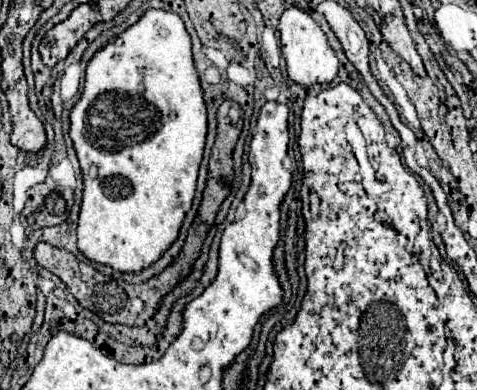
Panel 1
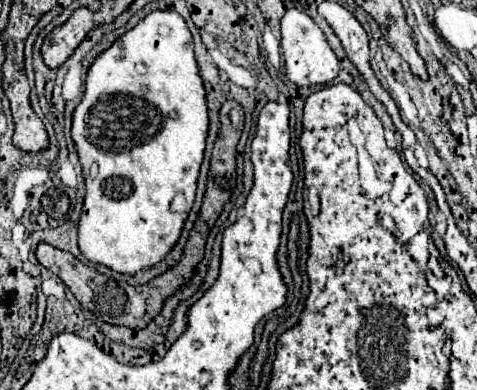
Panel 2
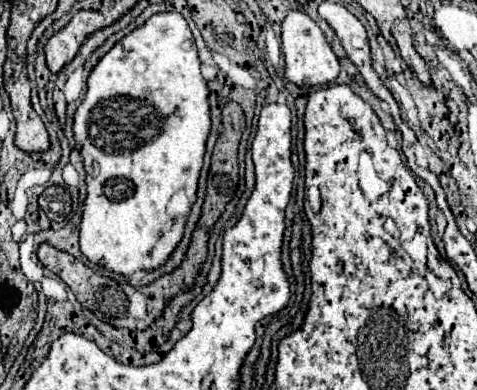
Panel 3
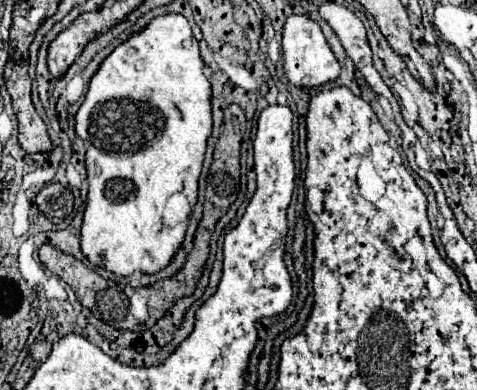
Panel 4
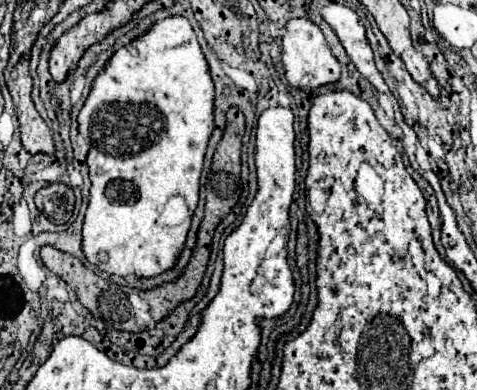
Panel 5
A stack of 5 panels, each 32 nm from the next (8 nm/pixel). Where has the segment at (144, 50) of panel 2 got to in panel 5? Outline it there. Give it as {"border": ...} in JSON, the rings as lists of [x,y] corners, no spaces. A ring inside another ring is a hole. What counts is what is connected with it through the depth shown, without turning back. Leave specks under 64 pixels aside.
{"border":[[[168,16],[162,20],[156,20],[148,32],[144,32],[142,36],[134,38],[130,44],[118,48],[110,60],[104,64],[104,70],[94,78],[92,82],[92,90],[78,114],[78,132],[84,136],[84,140],[90,144],[90,152],[86,158],[86,164],[90,168],[90,200],[88,200],[88,208],[86,208],[86,216],[84,216],[84,228],[82,228],[82,250],[84,256],[90,264],[96,264],[100,270],[108,272],[108,274],[116,274],[116,276],[128,276],[128,274],[138,274],[138,276],[156,276],[166,272],[168,268],[172,268],[178,260],[178,254],[184,248],[186,242],[186,234],[190,228],[190,220],[178,224],[178,226],[164,226],[160,224],[160,216],[164,212],[164,206],[168,202],[170,196],[180,194],[184,196],[186,204],[190,206],[190,212],[196,208],[198,202],[198,188],[200,188],[200,172],[202,172],[202,162],[204,162],[204,154],[206,154],[206,144],[208,138],[214,130],[214,84],[212,78],[208,74],[208,64],[204,60],[204,54],[200,50],[198,38],[190,26],[190,22],[184,16]]]}

